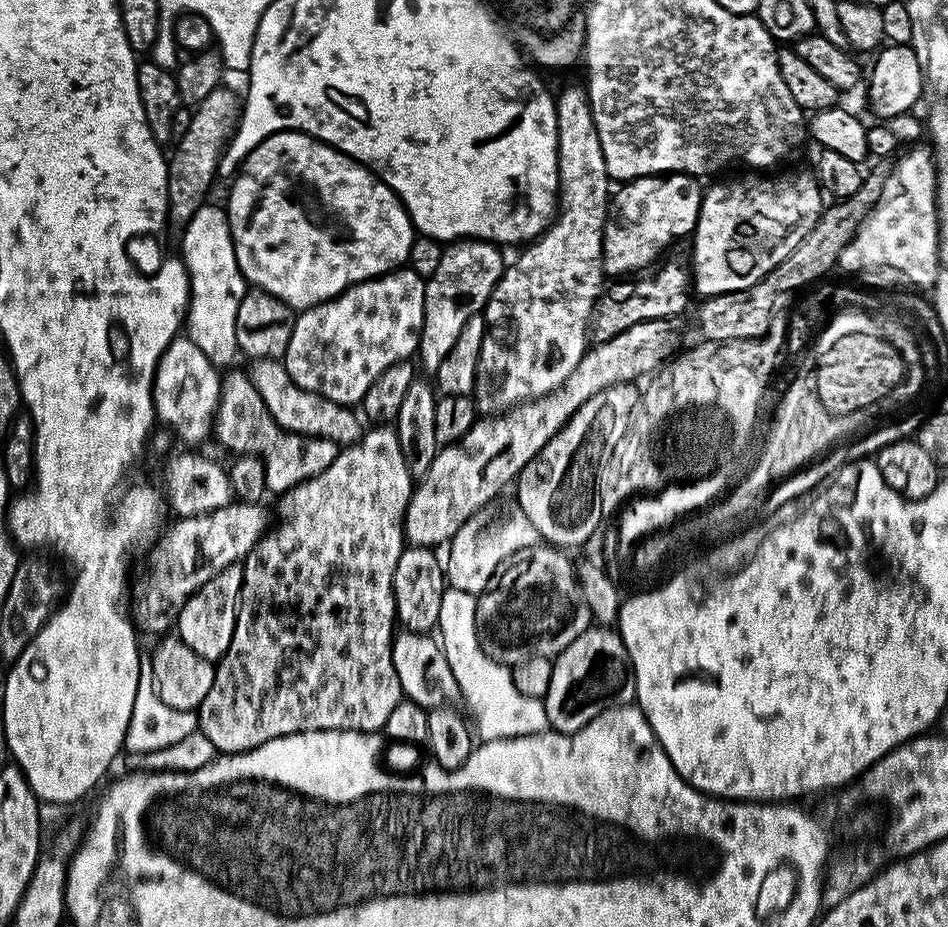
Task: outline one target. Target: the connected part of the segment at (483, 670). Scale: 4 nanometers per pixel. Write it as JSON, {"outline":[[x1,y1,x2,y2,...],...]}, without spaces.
{"outline":[[445,589,437,627,441,648,454,673,454,680,458,682,461,699,466,702,467,711,470,714,472,711,474,716,472,720,477,735,483,741,504,740,506,737,524,737,545,731,549,722,543,701,519,693,514,687,511,669,482,650,477,638,476,601,477,597,468,592]]}

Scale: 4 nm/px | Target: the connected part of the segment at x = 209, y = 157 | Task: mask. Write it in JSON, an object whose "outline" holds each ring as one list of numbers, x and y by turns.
{"outline":[[227,86,211,90,206,98,194,108,192,121,180,141,175,141,176,149,170,152,168,162,168,219,167,223,182,230,209,199,208,191,212,188,212,179,216,176,216,167,220,164,220,155,226,152,240,123,242,100,235,96]]}

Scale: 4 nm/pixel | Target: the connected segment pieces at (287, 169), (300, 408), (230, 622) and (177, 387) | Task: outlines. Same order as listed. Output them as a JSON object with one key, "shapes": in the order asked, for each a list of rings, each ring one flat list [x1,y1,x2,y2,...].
{"shapes":[[[279,132,258,142,258,146,254,146,254,150,239,167,240,173,237,174,236,181,233,182,232,189,228,192,226,211,232,231,234,254,237,255,241,274,244,275,249,285,274,294,294,310,303,310,340,296,354,284,360,284,364,280,375,280,385,272,399,269,407,261,414,239,412,219,409,218,408,211,404,209,404,205,401,204,392,188,383,184,372,169,350,158,345,152,339,152,334,146,324,144,314,139,313,136,307,136,305,132]],[[252,360,250,366,252,369,247,369,246,376,250,381,250,387,255,395,260,397,260,402,265,413,268,412,273,423,283,428,286,432,297,432,300,436,309,438,323,438,331,440,337,446,347,446,358,442,360,437,364,435,365,425,360,425,361,417,355,416,353,409,346,404,338,402,330,402,330,398,322,398,322,394,314,394,310,390,302,390,302,386,298,386,294,382,294,378,290,378,290,374,286,370,286,366,279,360]],[[243,563,226,566,210,582,206,582,184,603,180,616,176,619,175,631,180,640,194,650,202,658,210,661,221,660,230,646,230,638,234,638,236,625,236,608,240,604,240,591,242,590]],[[177,335,170,346,166,346,152,383,152,401,156,407,157,421,171,429,179,439,181,436,189,440,192,443,189,445,200,446,196,444,202,443,207,436,209,439,214,432,213,421,220,404,221,379,221,373,206,358,206,354,187,335]]]}

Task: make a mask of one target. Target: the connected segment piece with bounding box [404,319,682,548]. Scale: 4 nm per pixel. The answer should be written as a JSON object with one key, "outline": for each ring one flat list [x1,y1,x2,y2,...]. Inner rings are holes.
{"outline":[[675,319,638,322,638,326,630,326,630,330,614,334,614,338,593,343,562,386,525,404,516,404,503,414,477,419,461,440,441,447,429,472,419,477,412,489,404,515,407,543,421,548,447,545,463,523,487,509,487,504,519,477,520,471,564,427,586,398,615,384,639,381,639,376,651,377,669,363,682,344,682,332,676,324]]}

